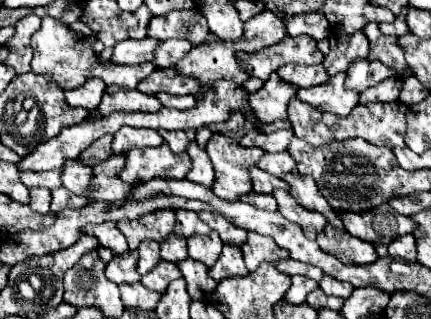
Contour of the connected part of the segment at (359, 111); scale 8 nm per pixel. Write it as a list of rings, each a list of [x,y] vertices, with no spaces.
[[[296,95],[290,99],[288,105],[288,121],[294,127],[294,135],[308,141],[310,145],[326,145],[334,139],[352,139],[362,137],[372,145],[386,145],[390,149],[404,147],[404,135],[406,135],[406,105],[396,103],[368,103],[368,105],[356,105],[348,117],[340,117],[334,113],[324,113],[318,109],[312,109],[312,105],[300,101]]]

